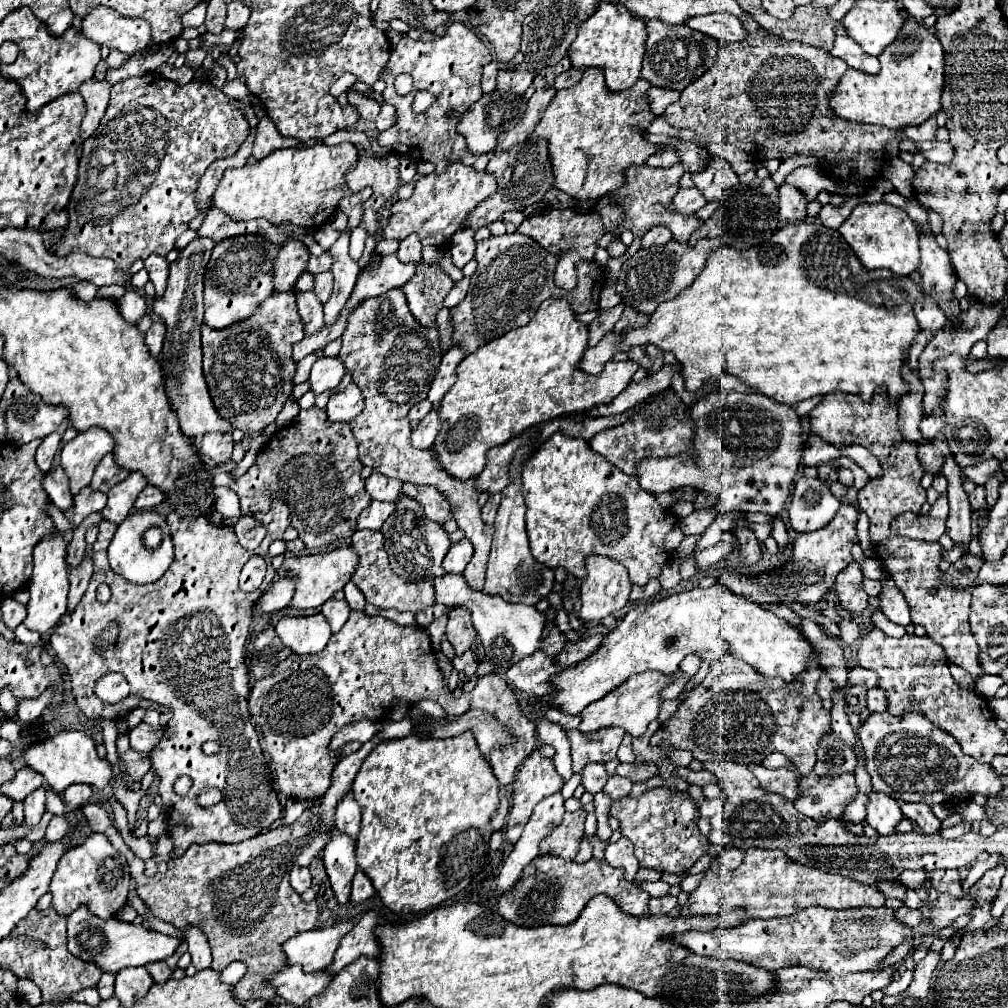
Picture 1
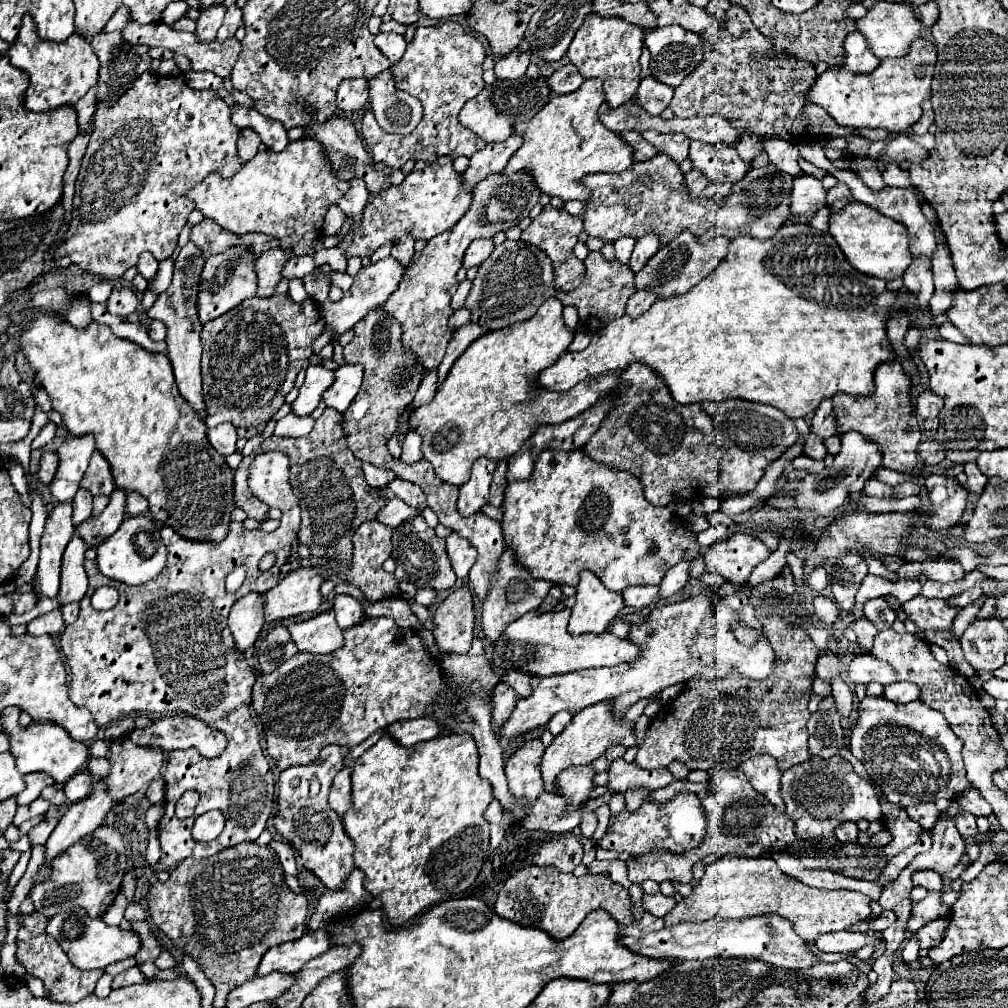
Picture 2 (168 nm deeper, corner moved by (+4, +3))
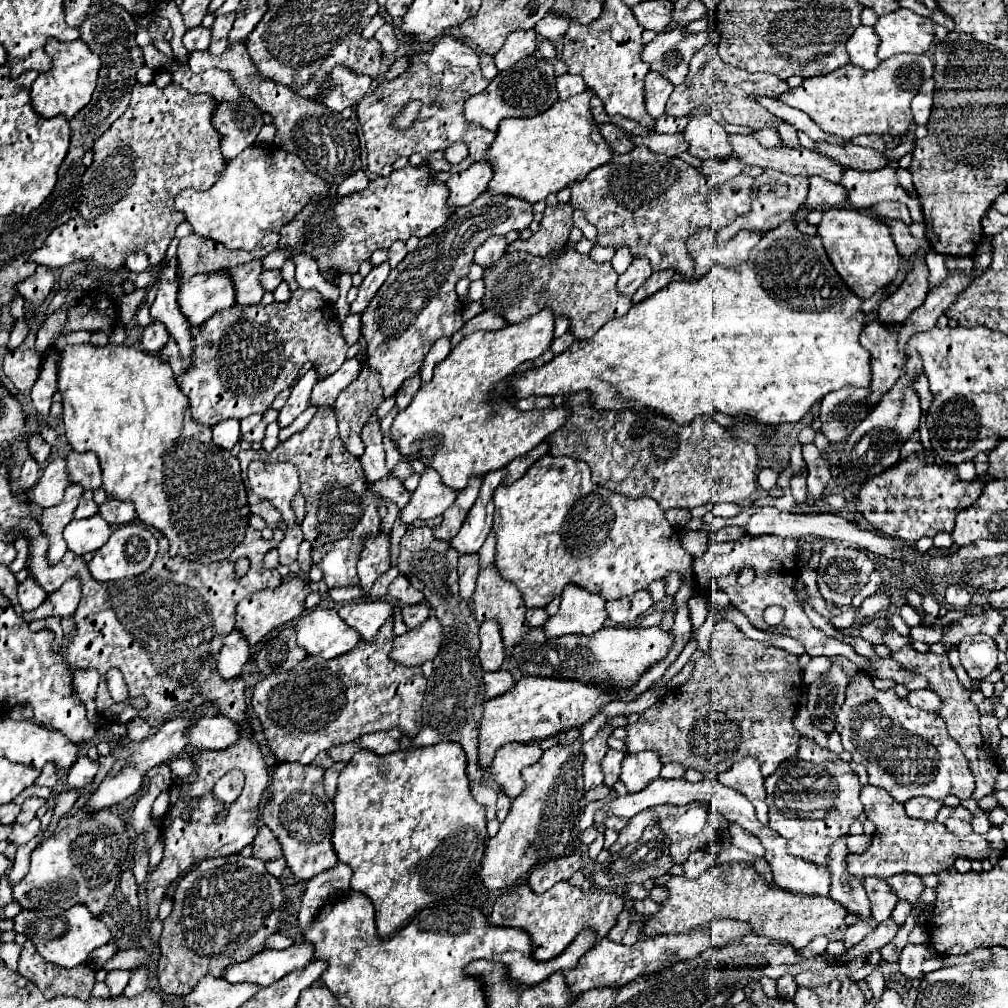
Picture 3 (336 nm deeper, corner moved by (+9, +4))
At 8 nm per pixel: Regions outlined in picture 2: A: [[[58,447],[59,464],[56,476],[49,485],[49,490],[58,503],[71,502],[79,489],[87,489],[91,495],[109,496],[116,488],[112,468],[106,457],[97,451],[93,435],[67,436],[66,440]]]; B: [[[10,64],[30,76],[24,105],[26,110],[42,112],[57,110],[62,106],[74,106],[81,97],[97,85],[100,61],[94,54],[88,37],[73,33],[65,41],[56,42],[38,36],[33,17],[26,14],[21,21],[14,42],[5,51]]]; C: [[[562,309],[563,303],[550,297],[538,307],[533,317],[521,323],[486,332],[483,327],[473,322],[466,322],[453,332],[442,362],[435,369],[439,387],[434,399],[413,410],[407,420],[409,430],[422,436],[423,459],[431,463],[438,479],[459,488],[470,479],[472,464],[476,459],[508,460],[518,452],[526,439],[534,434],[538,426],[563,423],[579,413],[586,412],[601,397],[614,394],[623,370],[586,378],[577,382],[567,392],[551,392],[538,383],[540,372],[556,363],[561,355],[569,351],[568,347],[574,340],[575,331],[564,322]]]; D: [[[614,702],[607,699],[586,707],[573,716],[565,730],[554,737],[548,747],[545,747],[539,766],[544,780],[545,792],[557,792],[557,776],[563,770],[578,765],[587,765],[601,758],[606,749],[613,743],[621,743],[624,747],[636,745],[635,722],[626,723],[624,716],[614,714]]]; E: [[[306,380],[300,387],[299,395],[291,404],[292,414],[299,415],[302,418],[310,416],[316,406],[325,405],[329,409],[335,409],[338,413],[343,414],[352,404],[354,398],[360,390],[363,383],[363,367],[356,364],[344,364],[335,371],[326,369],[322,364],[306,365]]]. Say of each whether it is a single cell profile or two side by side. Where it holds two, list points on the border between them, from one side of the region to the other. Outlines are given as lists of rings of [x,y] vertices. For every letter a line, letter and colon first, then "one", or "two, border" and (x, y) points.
A: two, border (96, 449), (91, 455), (79, 482), (81, 487)
B: one
C: two, border (487, 332), (478, 336), (459, 355), (439, 386)
D: one
E: two, border (335, 371), (332, 384), (321, 395), (320, 401), (322, 404)

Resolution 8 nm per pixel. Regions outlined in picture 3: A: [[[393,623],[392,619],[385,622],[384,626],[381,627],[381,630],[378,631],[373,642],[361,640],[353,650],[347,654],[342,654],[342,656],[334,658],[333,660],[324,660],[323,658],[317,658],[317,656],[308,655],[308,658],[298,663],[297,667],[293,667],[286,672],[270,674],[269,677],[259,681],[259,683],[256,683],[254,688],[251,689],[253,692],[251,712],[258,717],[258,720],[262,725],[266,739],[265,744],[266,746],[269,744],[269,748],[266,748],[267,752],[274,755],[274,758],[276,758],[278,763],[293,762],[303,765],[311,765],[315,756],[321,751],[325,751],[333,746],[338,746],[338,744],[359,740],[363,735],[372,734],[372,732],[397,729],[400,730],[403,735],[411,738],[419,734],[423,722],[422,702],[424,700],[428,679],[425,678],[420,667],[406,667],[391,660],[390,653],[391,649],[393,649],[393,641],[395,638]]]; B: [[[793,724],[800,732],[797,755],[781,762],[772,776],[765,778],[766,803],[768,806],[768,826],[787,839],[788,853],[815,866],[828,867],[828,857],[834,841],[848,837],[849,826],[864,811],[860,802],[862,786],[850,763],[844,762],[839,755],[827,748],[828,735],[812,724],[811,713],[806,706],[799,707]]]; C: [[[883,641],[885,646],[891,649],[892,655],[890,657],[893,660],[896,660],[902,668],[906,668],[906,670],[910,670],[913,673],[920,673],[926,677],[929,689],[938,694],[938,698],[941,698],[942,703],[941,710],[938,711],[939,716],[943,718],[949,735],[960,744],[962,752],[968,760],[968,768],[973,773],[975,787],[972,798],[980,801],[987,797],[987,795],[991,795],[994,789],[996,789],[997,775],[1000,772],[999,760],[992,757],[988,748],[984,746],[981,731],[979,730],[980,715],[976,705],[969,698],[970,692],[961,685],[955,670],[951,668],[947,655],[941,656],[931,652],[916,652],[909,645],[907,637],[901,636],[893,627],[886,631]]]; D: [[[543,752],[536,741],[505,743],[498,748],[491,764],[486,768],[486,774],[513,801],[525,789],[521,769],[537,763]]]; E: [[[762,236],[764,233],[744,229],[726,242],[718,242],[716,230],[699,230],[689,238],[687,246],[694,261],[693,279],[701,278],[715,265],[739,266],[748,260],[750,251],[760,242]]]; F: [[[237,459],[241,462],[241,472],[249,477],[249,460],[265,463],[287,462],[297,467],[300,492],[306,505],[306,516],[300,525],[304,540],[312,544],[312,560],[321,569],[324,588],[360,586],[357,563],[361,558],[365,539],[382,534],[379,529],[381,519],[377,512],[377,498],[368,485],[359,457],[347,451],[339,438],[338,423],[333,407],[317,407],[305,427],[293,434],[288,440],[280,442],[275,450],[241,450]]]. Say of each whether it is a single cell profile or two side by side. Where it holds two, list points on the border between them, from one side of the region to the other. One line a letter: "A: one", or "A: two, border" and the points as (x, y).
A: one
B: two, border (800, 735), (806, 735), (814, 739), (822, 747), (826, 747)
C: one
D: one
E: one
F: one

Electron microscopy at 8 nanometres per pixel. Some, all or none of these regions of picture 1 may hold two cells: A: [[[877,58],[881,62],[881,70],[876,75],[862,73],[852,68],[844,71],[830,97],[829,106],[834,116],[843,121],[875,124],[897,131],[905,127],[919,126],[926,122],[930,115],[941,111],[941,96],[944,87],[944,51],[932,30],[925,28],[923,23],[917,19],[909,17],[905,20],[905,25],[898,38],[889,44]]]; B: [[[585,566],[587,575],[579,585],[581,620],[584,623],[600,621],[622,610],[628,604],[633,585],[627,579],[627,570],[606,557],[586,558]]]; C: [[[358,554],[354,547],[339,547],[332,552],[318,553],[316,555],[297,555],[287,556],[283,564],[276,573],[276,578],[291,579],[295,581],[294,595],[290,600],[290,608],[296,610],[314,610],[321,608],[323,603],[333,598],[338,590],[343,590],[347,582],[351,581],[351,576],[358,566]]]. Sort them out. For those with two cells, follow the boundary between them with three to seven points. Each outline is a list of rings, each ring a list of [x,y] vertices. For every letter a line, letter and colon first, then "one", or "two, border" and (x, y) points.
A: one
B: one
C: one

